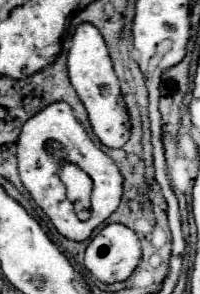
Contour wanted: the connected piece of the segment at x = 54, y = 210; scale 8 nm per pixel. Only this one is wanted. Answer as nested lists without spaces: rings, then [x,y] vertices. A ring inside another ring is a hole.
[[[53,102],[41,112],[37,112],[31,120],[27,120],[21,128],[21,136],[17,142],[17,160],[19,160],[19,176],[23,186],[29,190],[33,200],[41,206],[41,210],[49,216],[53,226],[59,230],[61,236],[81,242],[87,240],[93,230],[103,224],[119,206],[121,202],[121,192],[123,192],[123,176],[117,168],[117,164],[87,136],[85,128],[77,122],[73,108],[65,102]],[[61,106],[61,108],[57,108]],[[49,140],[55,140],[63,146],[69,162],[77,164],[83,172],[87,172],[93,180],[93,194],[91,194],[91,218],[87,222],[79,220],[73,212],[73,204],[67,200],[63,182],[57,176],[57,164],[49,156],[46,144]]]

